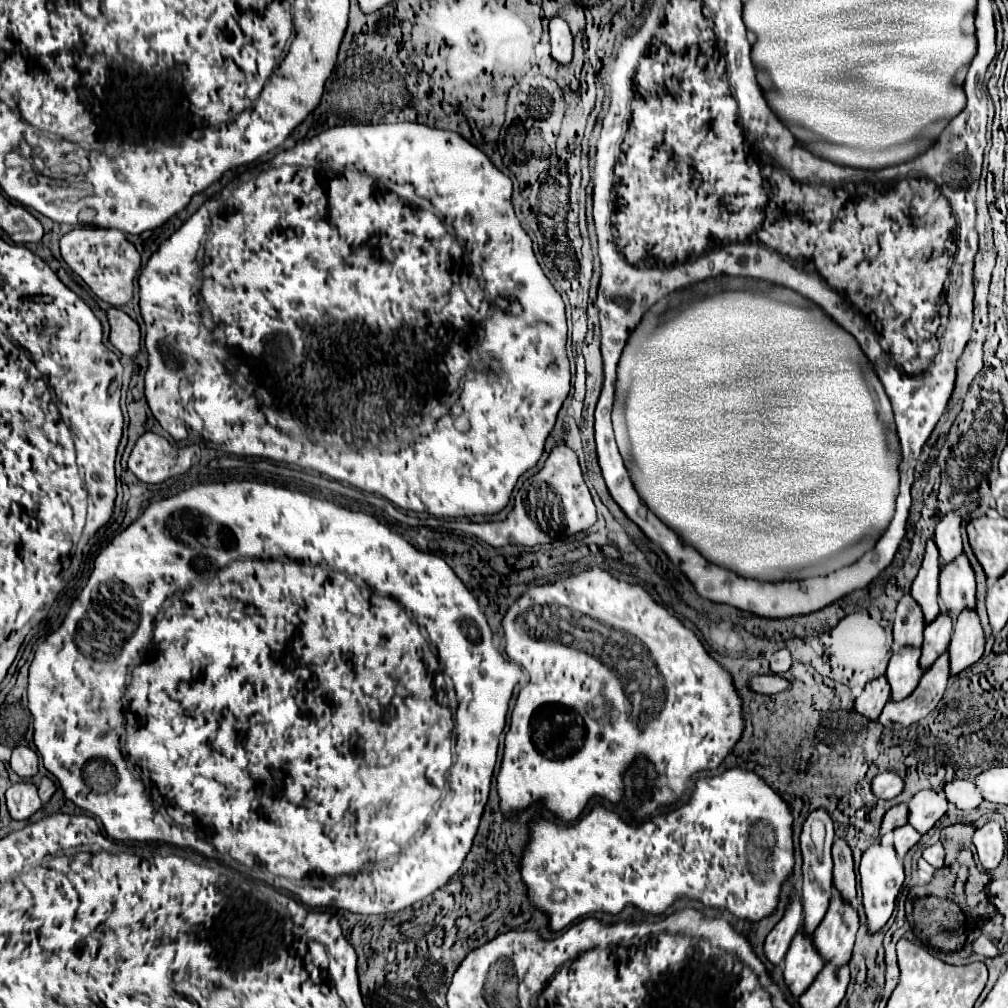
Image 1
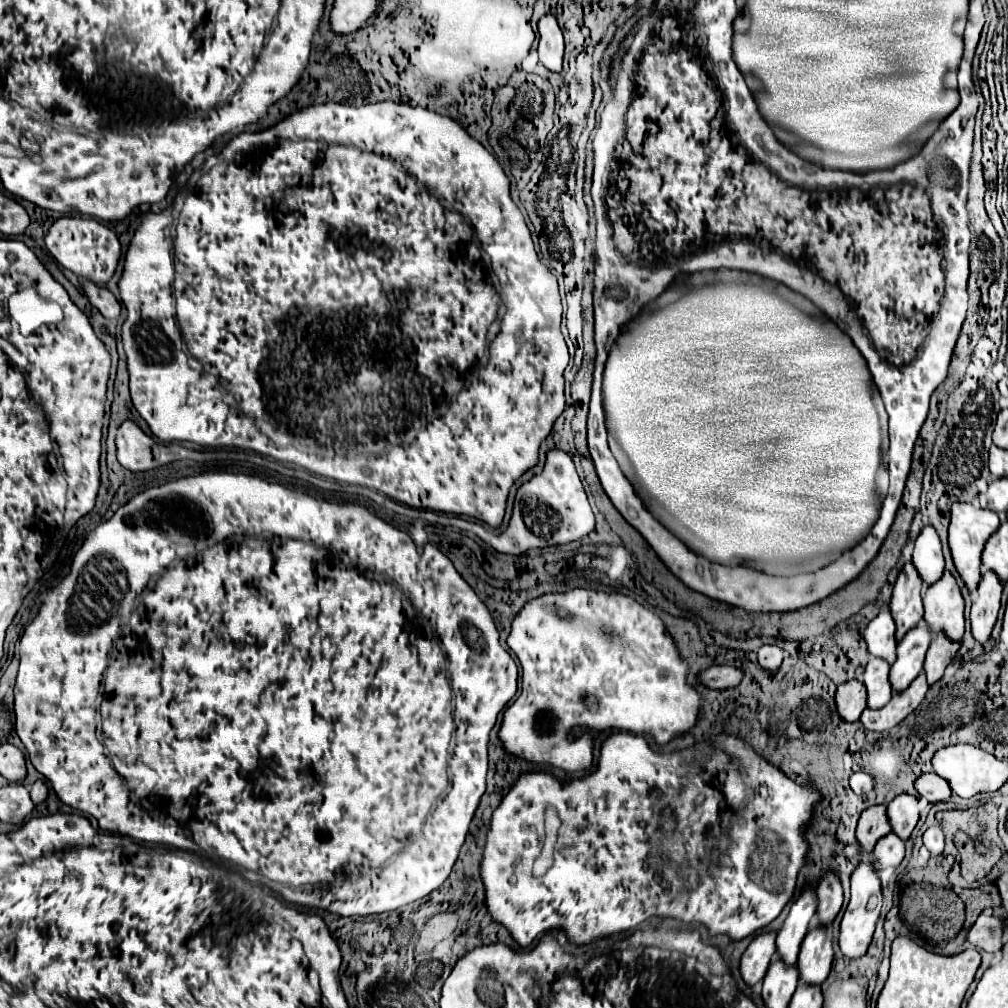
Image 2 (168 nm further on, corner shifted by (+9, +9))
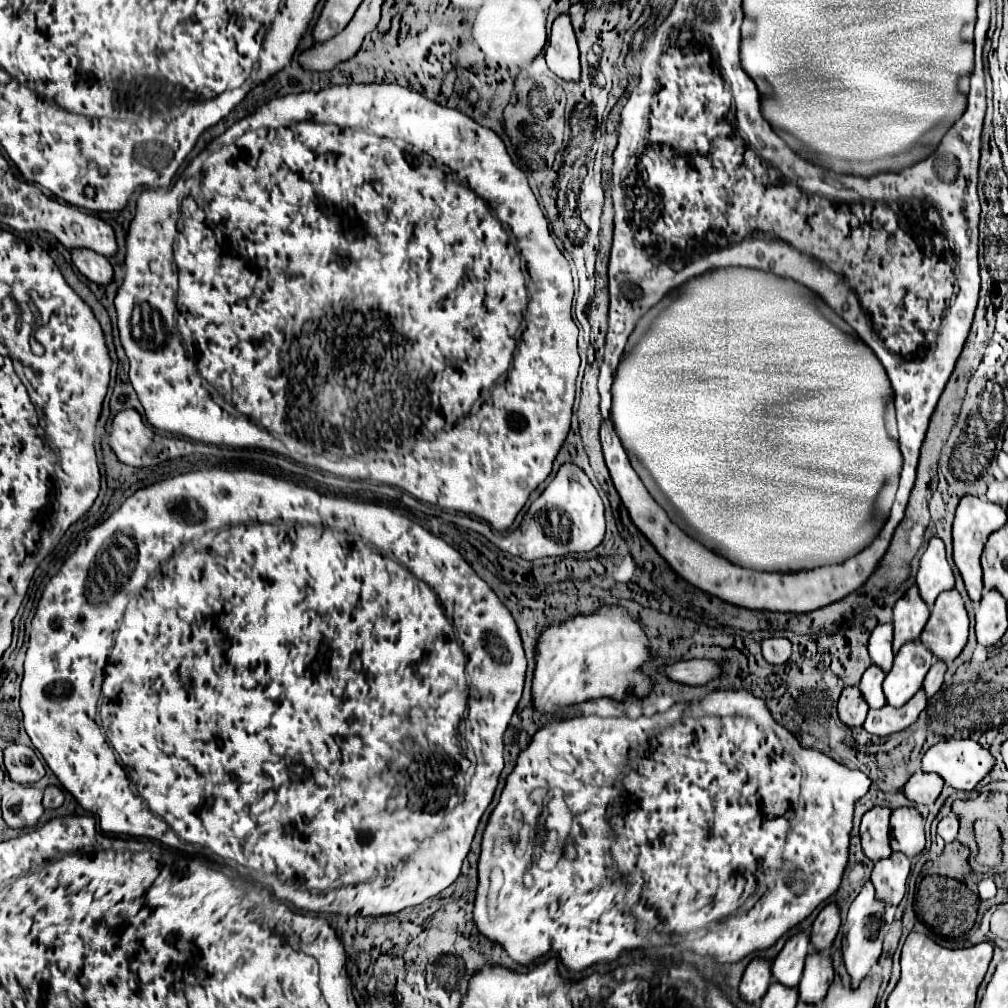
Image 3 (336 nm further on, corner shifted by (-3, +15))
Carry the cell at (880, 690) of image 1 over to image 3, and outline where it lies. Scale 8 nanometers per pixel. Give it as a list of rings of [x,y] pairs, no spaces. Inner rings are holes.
[[[845,687],[839,697],[839,703],[837,703],[837,713],[839,713],[841,721],[847,727],[861,727],[867,717],[867,711],[869,711],[869,707],[867,707],[865,699],[861,697],[861,693],[857,691],[857,687]]]

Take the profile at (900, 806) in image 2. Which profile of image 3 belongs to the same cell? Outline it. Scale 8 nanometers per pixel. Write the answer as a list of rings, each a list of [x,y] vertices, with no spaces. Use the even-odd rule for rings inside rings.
[[[901,807],[891,813],[891,851],[903,853],[913,859],[925,847],[923,817],[913,807]]]

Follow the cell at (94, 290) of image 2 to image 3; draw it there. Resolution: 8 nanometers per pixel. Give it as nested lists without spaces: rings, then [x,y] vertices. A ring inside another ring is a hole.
[[[69,249],[73,265],[89,279],[99,285],[105,285],[113,279],[113,267],[107,257],[95,253],[93,249]]]

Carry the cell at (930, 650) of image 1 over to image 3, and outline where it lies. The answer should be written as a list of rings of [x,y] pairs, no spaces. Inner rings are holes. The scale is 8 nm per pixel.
[[[921,641],[903,645],[895,655],[893,667],[883,681],[887,705],[891,707],[905,705],[921,689],[921,683],[931,667],[931,661],[933,655],[925,645],[921,645]]]

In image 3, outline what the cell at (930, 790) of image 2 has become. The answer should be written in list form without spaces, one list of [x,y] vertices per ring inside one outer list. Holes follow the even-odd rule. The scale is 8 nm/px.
[[[913,773],[911,779],[905,783],[903,793],[915,805],[931,805],[943,789],[943,781],[935,773]]]

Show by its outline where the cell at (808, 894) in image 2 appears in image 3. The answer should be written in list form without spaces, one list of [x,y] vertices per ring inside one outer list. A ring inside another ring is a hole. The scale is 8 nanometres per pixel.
[[[807,933],[793,935],[771,965],[773,979],[785,987],[797,987],[803,975],[807,955],[809,955],[809,935]]]

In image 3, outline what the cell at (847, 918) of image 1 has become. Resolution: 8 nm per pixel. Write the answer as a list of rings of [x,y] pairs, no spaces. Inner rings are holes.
[[[811,953],[807,955],[805,961],[805,971],[801,977],[801,983],[797,985],[799,989],[799,1001],[807,1005],[817,1005],[825,999],[827,989],[833,981],[833,965],[829,957]]]

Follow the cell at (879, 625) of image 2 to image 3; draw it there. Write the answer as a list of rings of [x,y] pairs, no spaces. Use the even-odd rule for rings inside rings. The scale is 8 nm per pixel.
[[[879,625],[873,629],[869,637],[869,657],[873,665],[877,665],[881,671],[889,673],[893,665],[893,625]]]

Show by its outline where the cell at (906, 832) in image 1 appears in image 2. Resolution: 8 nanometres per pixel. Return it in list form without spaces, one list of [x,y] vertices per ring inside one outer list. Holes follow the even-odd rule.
[[[893,831],[885,837],[881,837],[875,845],[875,853],[873,859],[877,863],[877,869],[885,869],[885,867],[899,867],[899,863],[903,861],[905,855],[905,841],[897,839],[897,835],[893,835]]]

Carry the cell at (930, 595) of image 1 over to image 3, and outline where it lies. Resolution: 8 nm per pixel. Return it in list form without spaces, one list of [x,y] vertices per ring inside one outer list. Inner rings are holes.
[[[913,585],[893,607],[893,651],[897,653],[905,643],[915,641],[929,619],[929,607],[921,601],[917,587]]]

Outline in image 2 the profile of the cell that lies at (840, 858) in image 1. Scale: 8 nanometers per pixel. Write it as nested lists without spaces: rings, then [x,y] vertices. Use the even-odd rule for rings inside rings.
[[[825,871],[821,875],[817,885],[817,897],[819,897],[819,909],[817,909],[819,921],[823,925],[829,925],[843,905],[843,887],[835,871]]]

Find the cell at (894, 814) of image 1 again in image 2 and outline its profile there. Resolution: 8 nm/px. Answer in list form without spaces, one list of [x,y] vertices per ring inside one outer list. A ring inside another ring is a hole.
[[[873,805],[861,813],[857,825],[857,839],[867,851],[873,851],[877,839],[881,835],[887,835],[889,829],[891,827],[887,821],[887,805]]]

